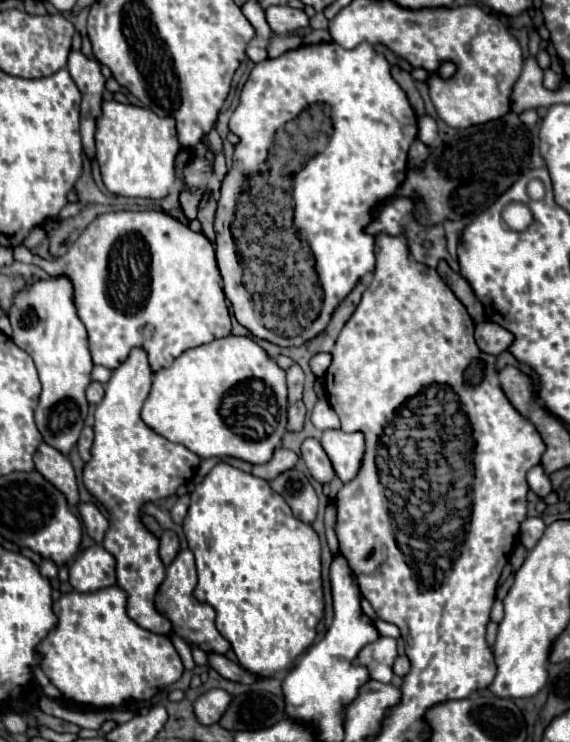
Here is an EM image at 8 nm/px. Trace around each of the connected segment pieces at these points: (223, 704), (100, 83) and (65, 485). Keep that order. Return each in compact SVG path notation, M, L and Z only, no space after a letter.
M207 690L193 704L197 722L203 726L217 724L219 718L223 716L223 712L227 710L229 702L231 702L231 696L225 690Z
M81 50L69 54L67 70L83 94L81 102L81 138L87 158L95 158L95 120L101 116L101 102L105 90L105 78L97 60L87 58Z
M41 442L41 446L37 448L33 460L35 460L35 470L39 470L49 482L55 482L55 486L59 486L63 494L67 494L69 506L75 506L79 502L79 490L71 460L45 442Z

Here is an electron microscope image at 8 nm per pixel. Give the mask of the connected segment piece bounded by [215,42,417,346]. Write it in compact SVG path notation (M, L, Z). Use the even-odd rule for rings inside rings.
M329 42L297 48L281 58L255 64L241 92L241 102L231 114L229 130L239 136L239 144L235 146L233 166L223 178L215 216L215 252L223 290L233 306L237 322L253 336L277 346L301 346L329 324L339 302L367 272L375 270L375 236L367 234L365 228L371 224L375 208L393 198L407 176L407 152L417 138L417 118L405 92L393 80L389 62L371 44L345 50L335 42ZM315 102L329 108L333 134L325 152L317 154L295 178L295 226L299 226L313 250L317 260L315 268L323 286L341 286L343 294L323 292L323 308L315 322L291 338L291 334L275 334L275 330L267 330L259 314L255 314L251 294L247 294L243 286L243 268L235 254L231 222L245 176L253 170L267 170L267 150L271 138L275 138L275 130Z

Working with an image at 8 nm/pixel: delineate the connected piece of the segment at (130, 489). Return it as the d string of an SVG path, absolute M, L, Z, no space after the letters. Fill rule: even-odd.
M133 348L129 358L105 384L105 398L95 410L93 458L85 464L83 482L111 514L103 548L117 560L117 586L129 594L127 614L141 628L169 636L173 626L155 606L155 594L165 578L165 566L159 558L159 540L141 524L139 508L145 502L173 496L181 484L193 478L201 458L183 444L169 442L161 434L153 432L141 420L141 406L151 392L151 382L153 370L149 366L147 352L143 348Z

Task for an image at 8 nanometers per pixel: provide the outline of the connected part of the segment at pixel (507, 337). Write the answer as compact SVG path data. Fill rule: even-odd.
M481 322L475 328L475 340L477 340L477 346L483 352L497 356L513 344L513 334L509 330L505 330L503 326L499 326L499 324Z

